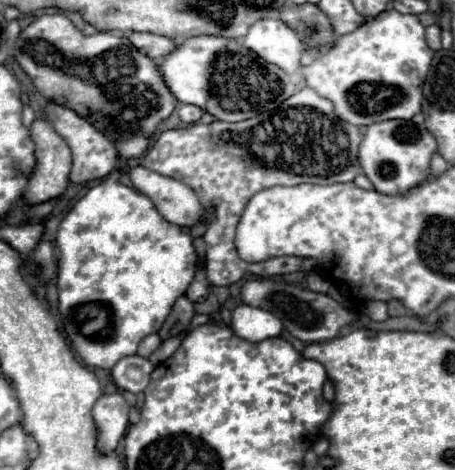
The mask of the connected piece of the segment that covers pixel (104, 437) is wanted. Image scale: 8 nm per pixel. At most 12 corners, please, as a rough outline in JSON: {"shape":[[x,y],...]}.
{"shape":[[122,392],[94,404],[98,454],[112,454],[128,428]]}

